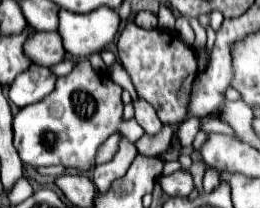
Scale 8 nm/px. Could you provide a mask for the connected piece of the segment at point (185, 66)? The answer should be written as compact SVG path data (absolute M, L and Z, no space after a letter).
M127 23L119 37L119 61L129 73L137 95L153 105L157 117L165 125L175 125L175 133L171 139L171 147L179 149L179 125L185 121L191 103L191 89L197 77L197 53L193 47L185 45L173 31L161 29L141 29L135 23Z

